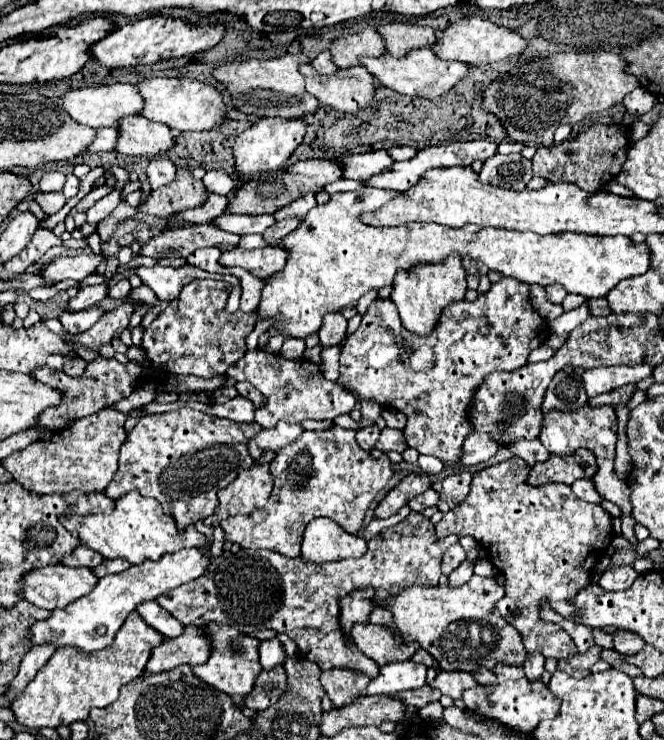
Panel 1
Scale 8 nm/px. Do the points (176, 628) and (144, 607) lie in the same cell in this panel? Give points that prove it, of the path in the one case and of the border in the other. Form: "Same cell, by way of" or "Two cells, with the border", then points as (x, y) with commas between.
Same cell, by way of (156, 622)

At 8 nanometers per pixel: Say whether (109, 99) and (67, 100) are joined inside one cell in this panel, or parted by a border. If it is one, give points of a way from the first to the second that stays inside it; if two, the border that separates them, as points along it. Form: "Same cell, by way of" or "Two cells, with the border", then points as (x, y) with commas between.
Same cell, by way of (88, 97)

